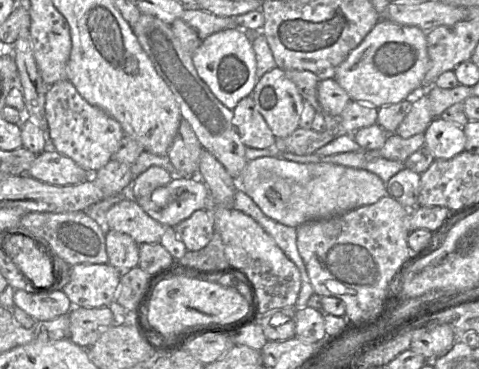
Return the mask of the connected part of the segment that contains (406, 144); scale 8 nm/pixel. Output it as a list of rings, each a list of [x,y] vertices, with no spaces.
[[[424,133],[415,134],[409,138],[402,138],[396,134],[389,134],[385,144],[376,150],[364,151],[368,160],[385,158],[388,160],[405,162],[416,150],[424,146]]]

